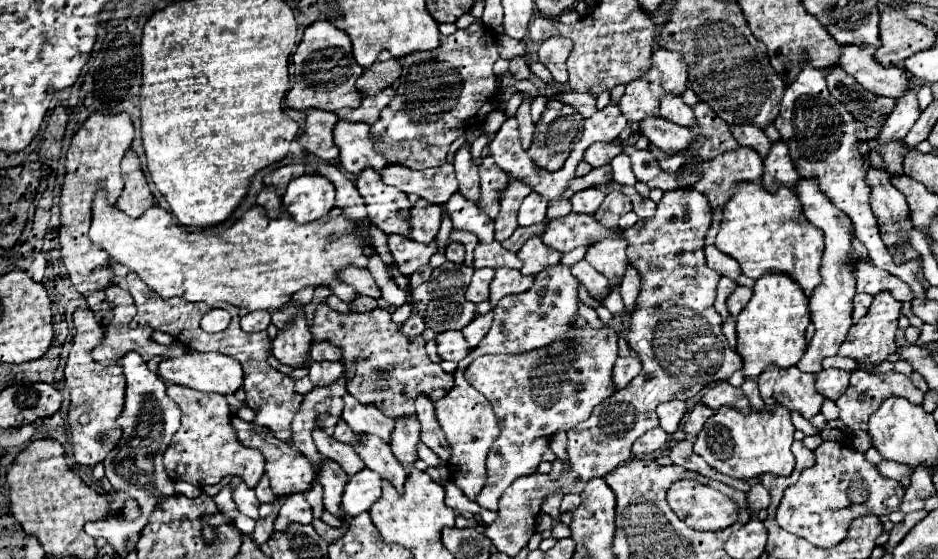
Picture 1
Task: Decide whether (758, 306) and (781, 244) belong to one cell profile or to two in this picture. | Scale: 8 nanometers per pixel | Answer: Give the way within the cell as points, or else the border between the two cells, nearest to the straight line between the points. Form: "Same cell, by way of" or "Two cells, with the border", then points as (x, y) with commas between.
Two cells, with the border (756, 281), (766, 272), (784, 272), (784, 274), (795, 278), (796, 282), (802, 287), (802, 290), (804, 290), (804, 294), (809, 297)

